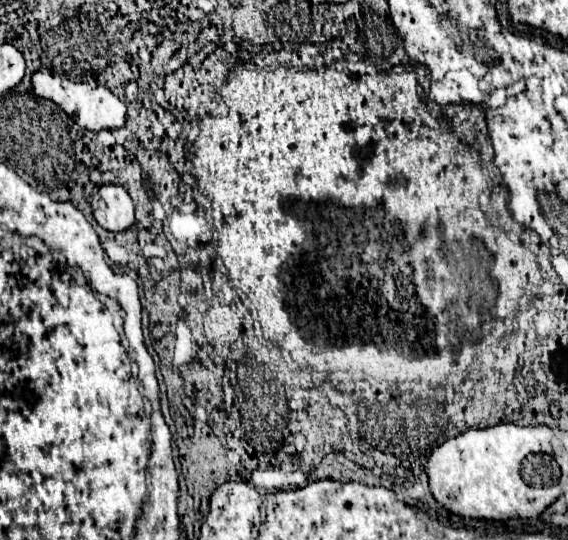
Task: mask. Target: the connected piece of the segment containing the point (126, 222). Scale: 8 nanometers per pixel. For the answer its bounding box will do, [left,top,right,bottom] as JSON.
[91,185,135,233]

